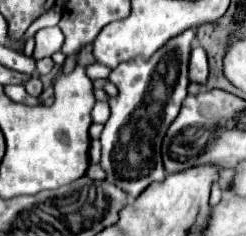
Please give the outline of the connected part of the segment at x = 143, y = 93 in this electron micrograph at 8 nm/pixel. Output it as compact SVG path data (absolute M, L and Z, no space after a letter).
M185 30L181 36L169 40L161 46L149 60L135 58L121 62L111 74L109 80L119 88L115 98L109 98L111 116L105 122L101 134L101 168L107 174L107 182L115 184L131 198L139 196L151 182L165 178L161 142L177 118L181 102L187 96L187 70L189 70L189 52L195 40L195 30Z

